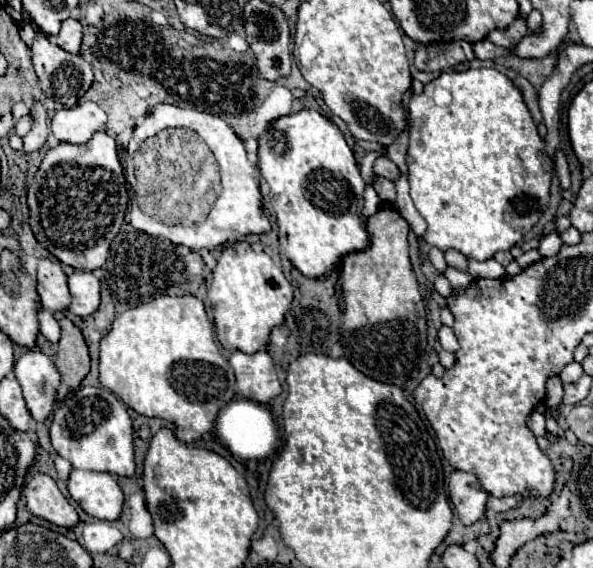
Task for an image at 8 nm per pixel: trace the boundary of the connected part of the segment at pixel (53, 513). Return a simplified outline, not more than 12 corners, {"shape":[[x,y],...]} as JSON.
{"shape":[[35,473],[23,489],[27,511],[75,527],[77,511],[55,481]]}

